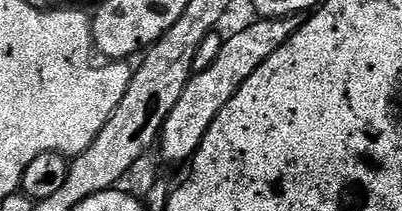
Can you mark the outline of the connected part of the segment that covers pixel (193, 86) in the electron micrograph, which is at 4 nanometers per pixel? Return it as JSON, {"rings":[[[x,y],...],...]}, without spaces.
{"rings":[[[259,18],[256,21],[256,24],[233,33],[231,37],[228,35],[221,46],[217,62],[213,62],[209,70],[201,70],[192,75],[177,106],[173,108],[173,114],[169,114],[163,127],[161,148],[163,144],[165,159],[190,161],[201,146],[209,126],[213,126],[213,118],[217,118],[217,114],[225,110],[229,98],[233,98],[233,94],[241,90],[249,74],[253,74],[253,70],[257,70],[257,66],[261,66],[265,58],[269,58],[277,50],[281,50],[285,42],[289,42],[289,38],[300,26],[300,21],[295,18]]]}

